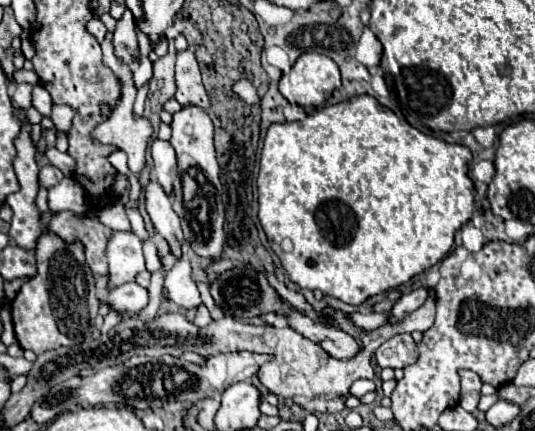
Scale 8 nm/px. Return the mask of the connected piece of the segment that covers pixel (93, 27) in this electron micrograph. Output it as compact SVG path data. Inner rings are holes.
M92 18L88 24L86 24L86 28L88 28L88 32L98 40L98 42L102 42L104 38L106 38L106 26L100 22L100 18Z

